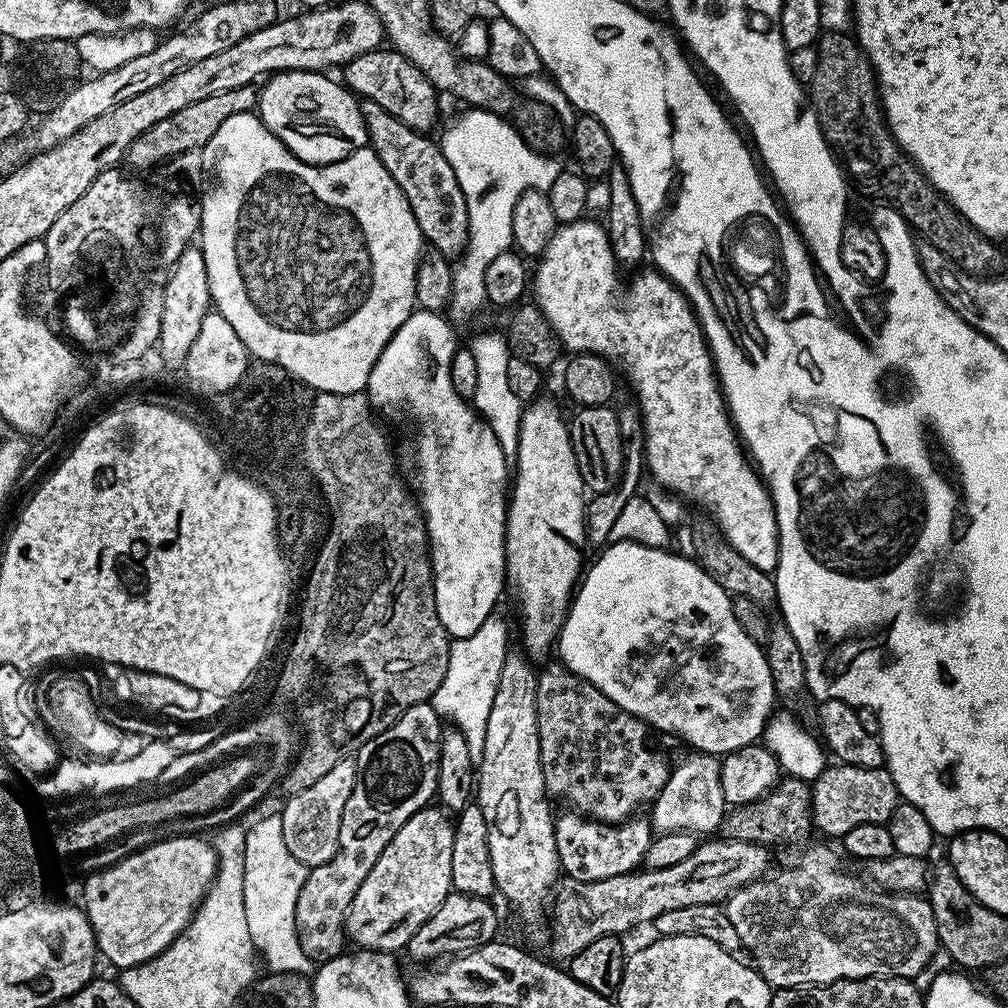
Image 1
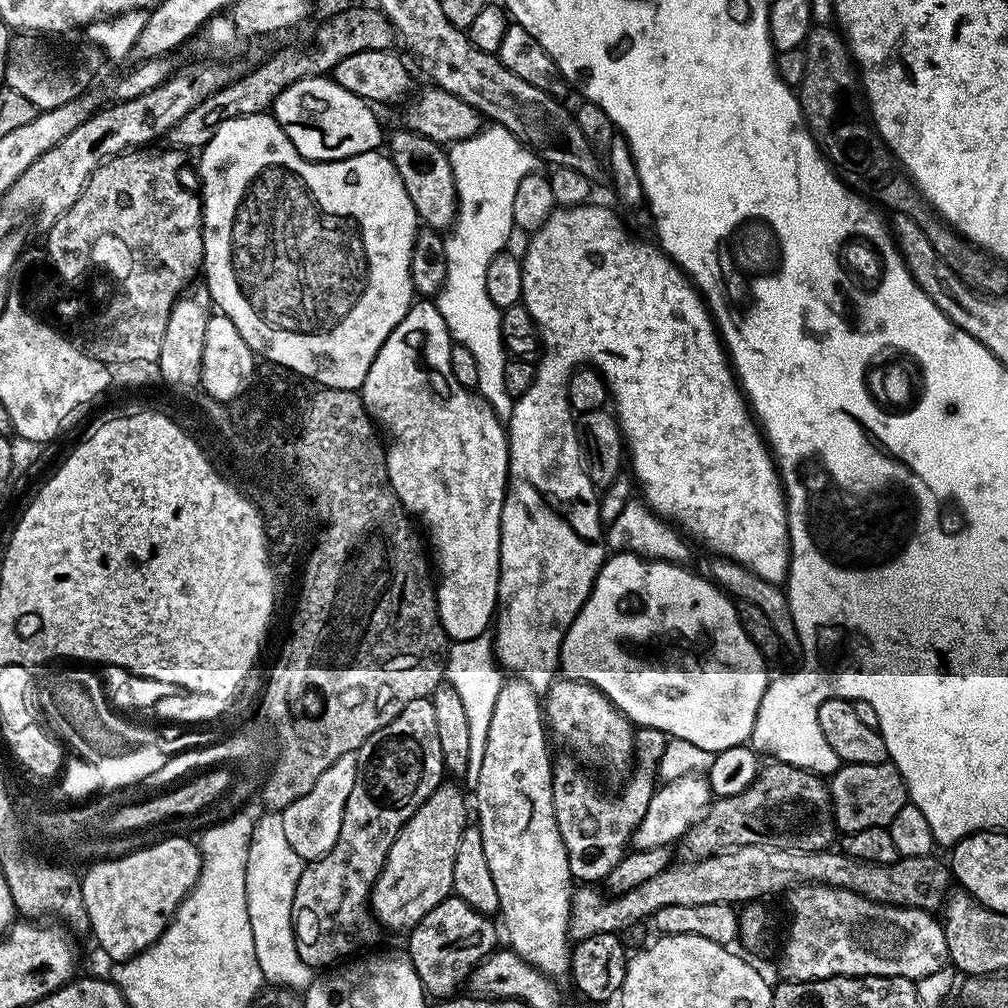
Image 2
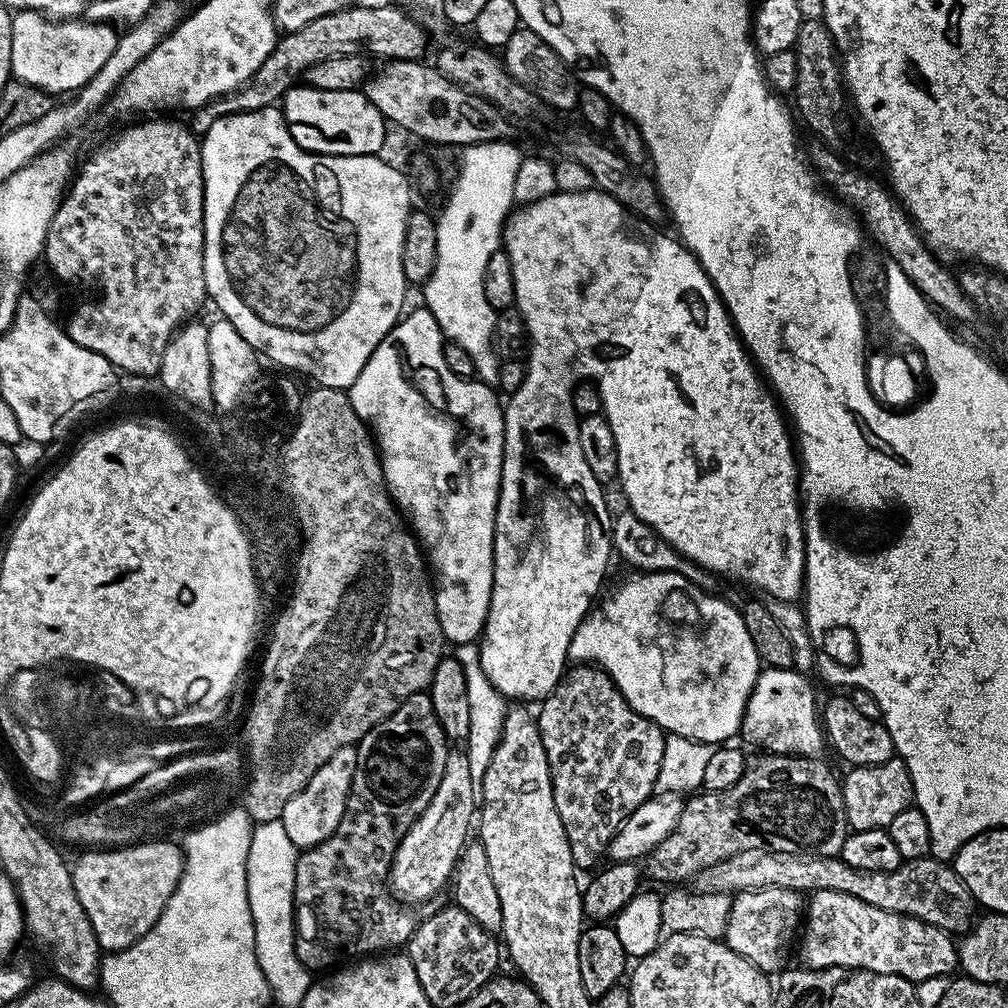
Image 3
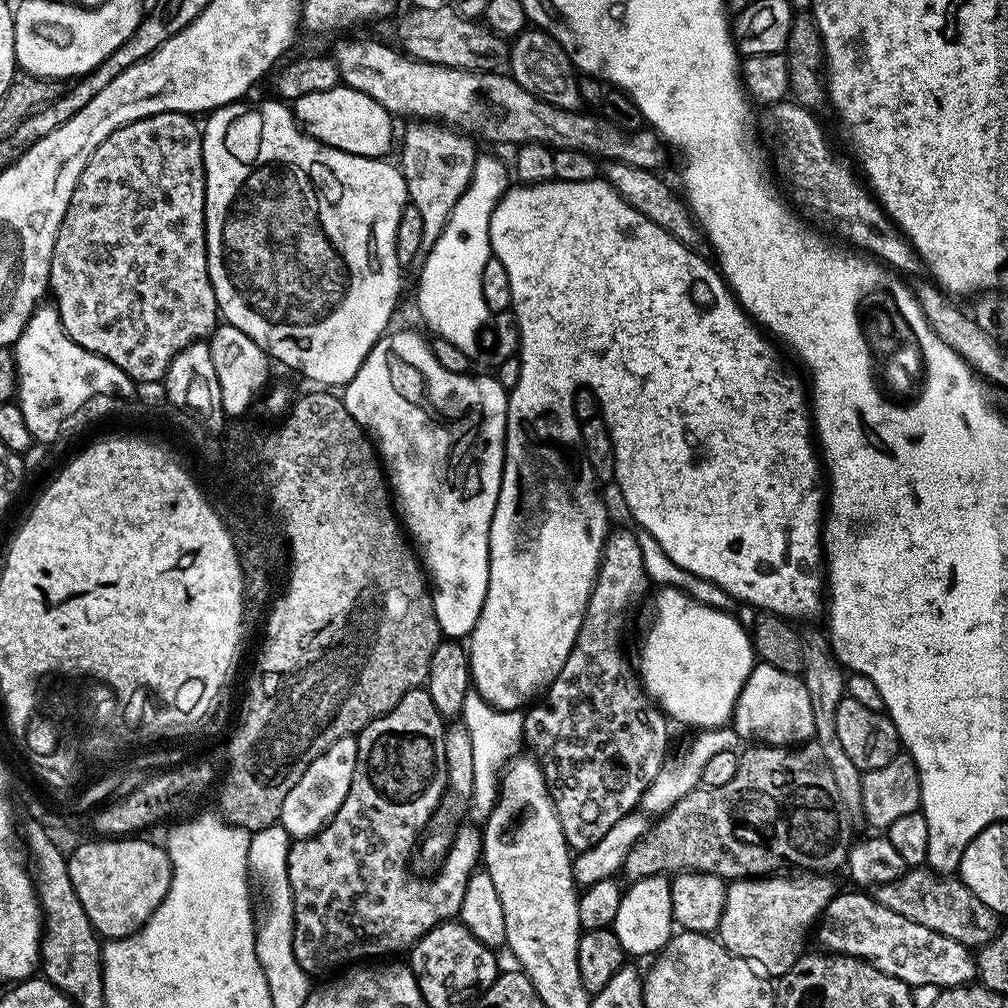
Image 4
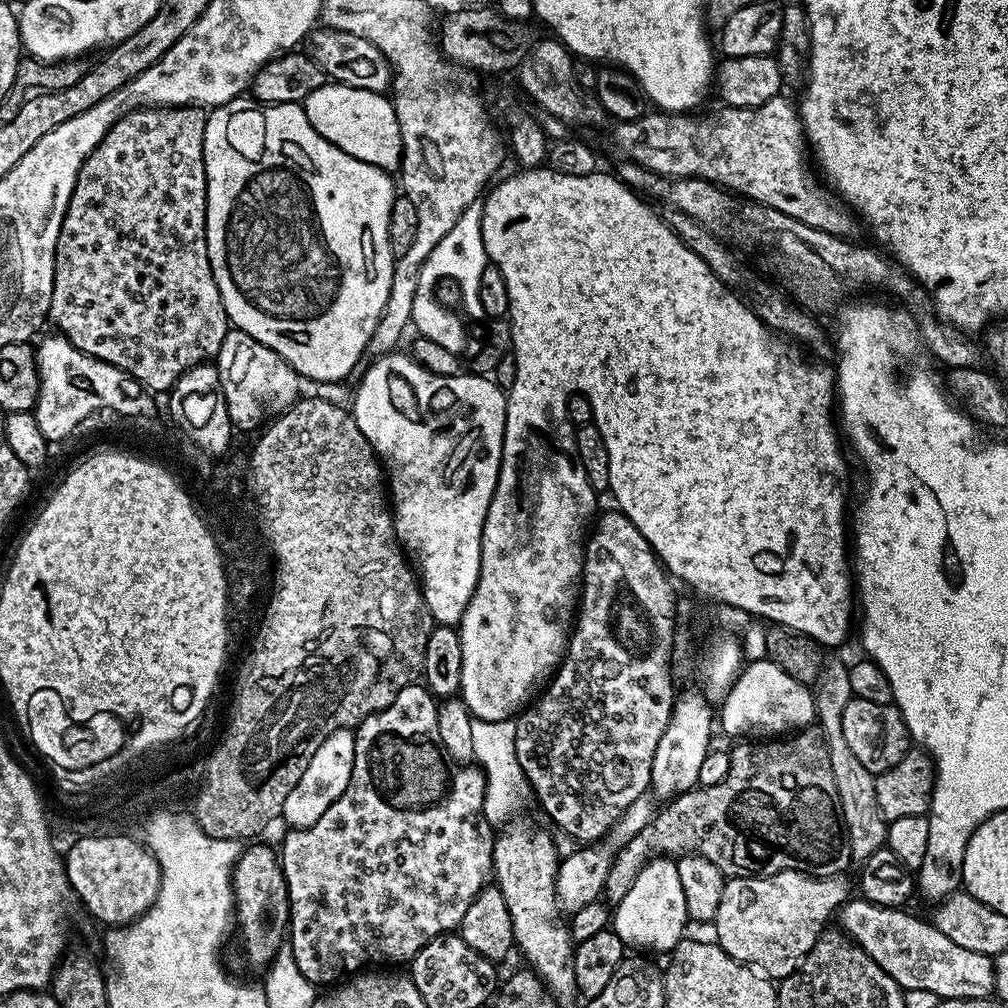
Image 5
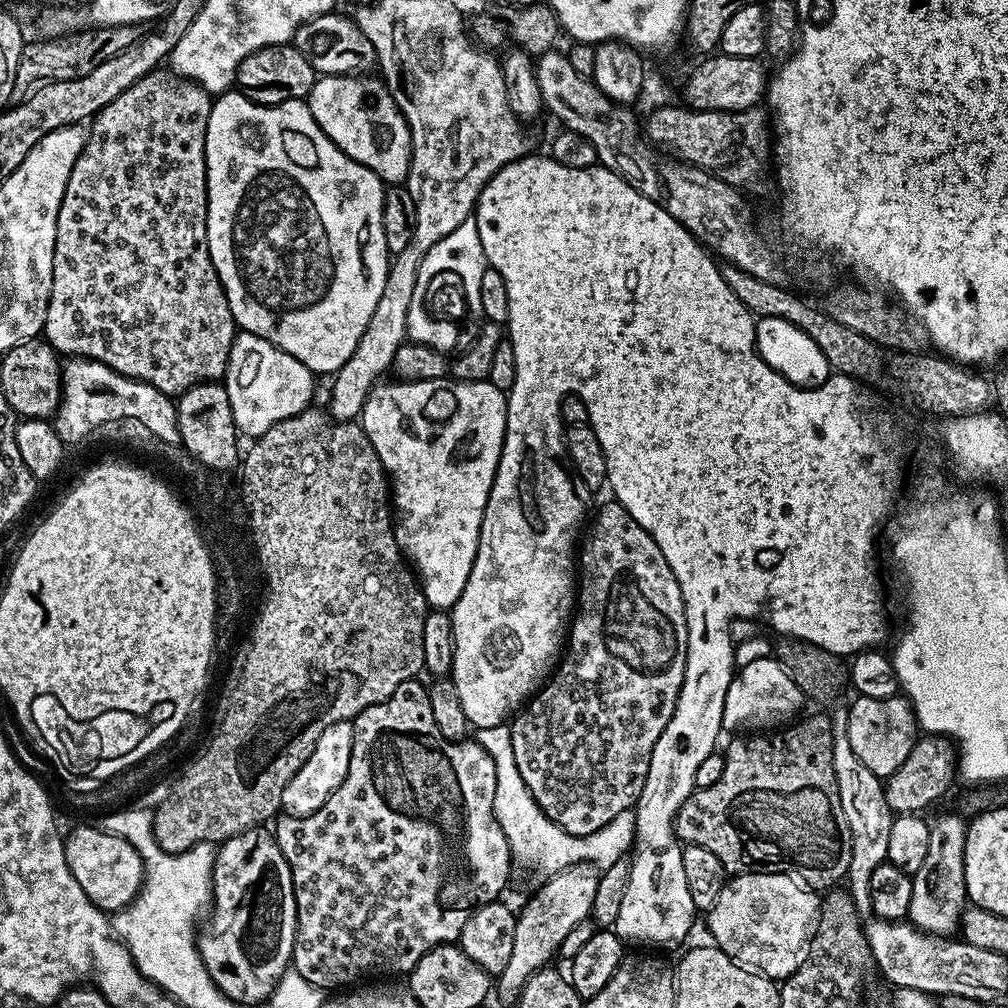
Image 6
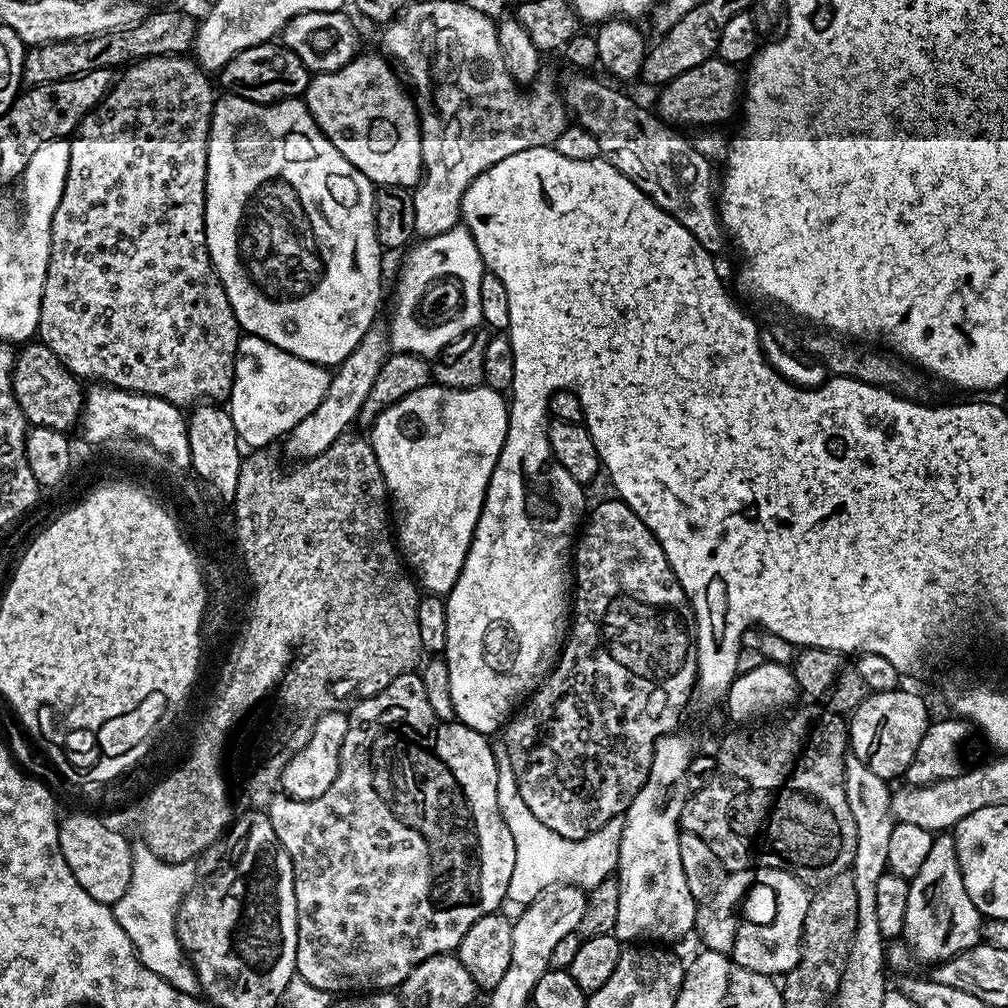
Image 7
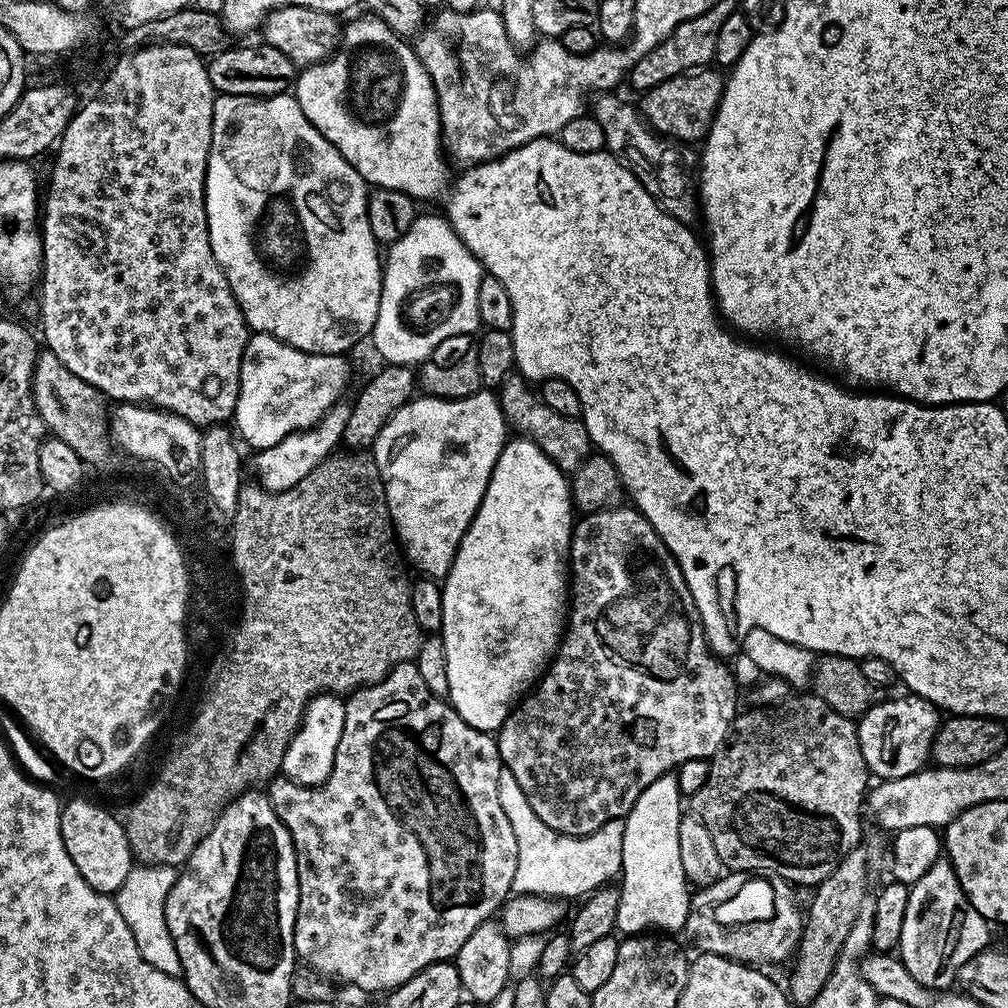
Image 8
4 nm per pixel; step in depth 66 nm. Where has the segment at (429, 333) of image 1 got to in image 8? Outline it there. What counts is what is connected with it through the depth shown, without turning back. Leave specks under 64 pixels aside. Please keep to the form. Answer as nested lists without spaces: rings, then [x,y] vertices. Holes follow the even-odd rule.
[[[481,390],[457,400],[420,394],[403,404],[389,418],[382,426],[376,443],[371,446],[370,451],[375,456],[380,476],[384,479],[388,509],[398,543],[407,563],[413,569],[416,567],[425,577],[447,576],[460,539],[466,534],[486,494],[486,486],[506,443],[504,432],[506,433],[504,411],[500,408],[495,391]]]

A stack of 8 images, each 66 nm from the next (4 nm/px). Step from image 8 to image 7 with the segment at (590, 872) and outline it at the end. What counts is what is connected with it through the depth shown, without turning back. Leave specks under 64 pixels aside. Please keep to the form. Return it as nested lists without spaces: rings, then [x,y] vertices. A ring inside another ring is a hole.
[[[502,746],[495,749],[498,770],[498,806],[506,826],[510,826],[510,834],[514,837],[514,874],[510,874],[508,900],[511,903],[527,906],[542,895],[548,888],[558,884],[575,884],[582,889],[598,886],[598,882],[609,879],[617,871],[619,862],[619,842],[622,841],[624,817],[615,816],[606,822],[594,834],[586,834],[581,840],[562,838],[562,834],[554,834],[550,826],[542,826],[534,814],[530,814],[530,806],[522,802],[522,794],[518,790],[518,782],[514,770],[510,766],[508,751]]]

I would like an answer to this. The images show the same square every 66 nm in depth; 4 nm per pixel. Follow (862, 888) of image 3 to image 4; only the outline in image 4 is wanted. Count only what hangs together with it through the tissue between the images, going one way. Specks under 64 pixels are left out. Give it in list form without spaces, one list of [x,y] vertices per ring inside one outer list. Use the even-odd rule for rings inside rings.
[[[924,866],[909,867],[902,878],[878,886],[874,890],[874,899],[877,904],[886,906],[886,910],[894,910],[894,914],[902,914],[902,918],[910,918],[910,922],[926,926],[926,930],[954,938],[954,942],[965,944],[969,950],[983,948],[996,937],[1002,927],[1001,917],[990,910],[982,898],[975,896],[963,880],[945,878]]]

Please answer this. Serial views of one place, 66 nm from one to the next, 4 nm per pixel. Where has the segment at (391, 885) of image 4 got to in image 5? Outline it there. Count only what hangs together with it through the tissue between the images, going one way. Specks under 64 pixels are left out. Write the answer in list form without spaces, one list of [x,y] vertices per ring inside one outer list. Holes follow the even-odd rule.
[[[417,682],[398,690],[398,698],[394,698],[386,710],[367,716],[355,729],[354,770],[342,798],[338,798],[338,802],[334,802],[334,806],[330,806],[330,810],[326,810],[326,814],[314,822],[314,826],[288,830],[284,836],[284,845],[278,848],[280,868],[284,871],[288,887],[290,947],[294,962],[298,962],[298,970],[306,974],[311,984],[332,986],[369,966],[407,965],[420,953],[422,946],[430,943],[435,936],[455,933],[466,910],[470,910],[470,902],[474,902],[476,895],[483,888],[489,887],[493,879],[494,826],[484,816],[484,774],[476,766],[453,766],[450,763],[442,748],[442,738],[438,738],[437,707],[437,697],[423,683]]]

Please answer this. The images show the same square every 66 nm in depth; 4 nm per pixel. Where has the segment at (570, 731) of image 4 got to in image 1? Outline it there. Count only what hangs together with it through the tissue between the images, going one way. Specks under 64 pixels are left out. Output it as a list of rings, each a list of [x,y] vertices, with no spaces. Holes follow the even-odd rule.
[[[564,810],[555,817],[556,849],[563,875],[578,882],[598,882],[602,878],[614,878],[639,869],[645,863],[644,855],[654,839],[654,829],[647,819],[633,818],[622,824],[601,824],[575,810]]]

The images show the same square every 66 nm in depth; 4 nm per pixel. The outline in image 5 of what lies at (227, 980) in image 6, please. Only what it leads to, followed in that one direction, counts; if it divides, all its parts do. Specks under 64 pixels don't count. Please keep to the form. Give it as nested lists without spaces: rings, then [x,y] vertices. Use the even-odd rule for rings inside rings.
[[[252,842],[241,851],[236,859],[236,867],[232,870],[232,894],[234,897],[234,920],[240,924],[240,944],[244,947],[244,956],[252,964],[267,966],[272,963],[276,953],[280,951],[290,928],[290,913],[288,910],[288,887],[284,871],[280,868],[280,857],[264,844]]]

